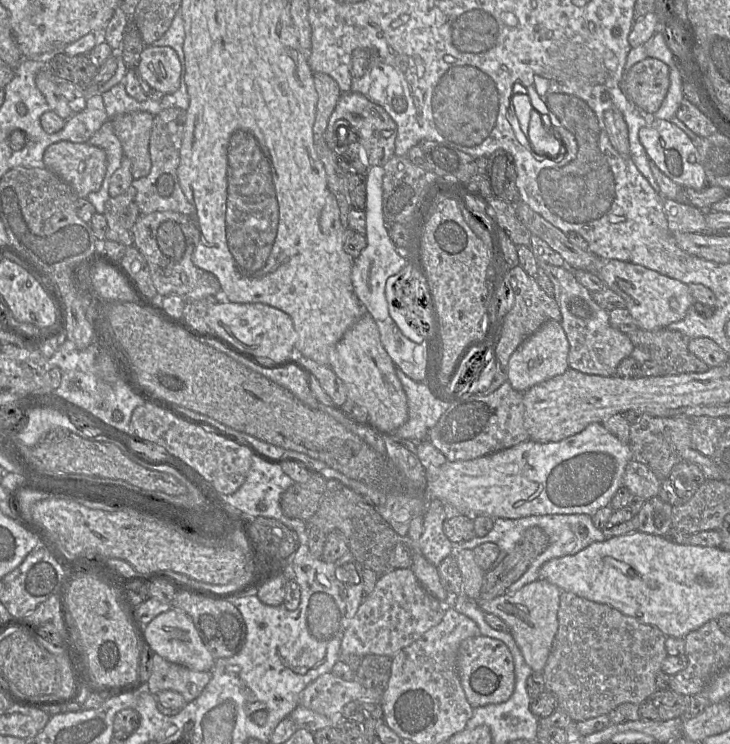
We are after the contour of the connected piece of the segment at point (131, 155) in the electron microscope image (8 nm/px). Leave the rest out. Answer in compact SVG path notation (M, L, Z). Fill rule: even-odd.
M131 112L111 117L113 130L121 142L124 156L131 161L134 179L147 176L151 171L149 151L154 115L145 112Z

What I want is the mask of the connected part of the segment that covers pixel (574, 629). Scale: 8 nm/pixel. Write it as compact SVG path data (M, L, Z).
M561 591L558 629L547 663L542 671L545 690L557 697L557 709L565 711L574 722L609 714L623 703L640 705L656 690L655 678L668 656L666 636L656 627L643 624L607 604L596 603L568 591Z

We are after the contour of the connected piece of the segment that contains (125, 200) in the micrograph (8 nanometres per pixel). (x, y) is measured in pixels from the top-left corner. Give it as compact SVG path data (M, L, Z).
M131 186L125 193L110 197L104 215L108 223L106 239L130 247L134 245L133 227L141 213L135 201L136 190Z

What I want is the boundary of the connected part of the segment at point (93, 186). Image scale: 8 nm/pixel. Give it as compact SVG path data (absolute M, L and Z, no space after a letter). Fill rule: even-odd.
M60 141L44 152L45 167L67 183L78 198L101 189L107 172L107 156L89 143Z

